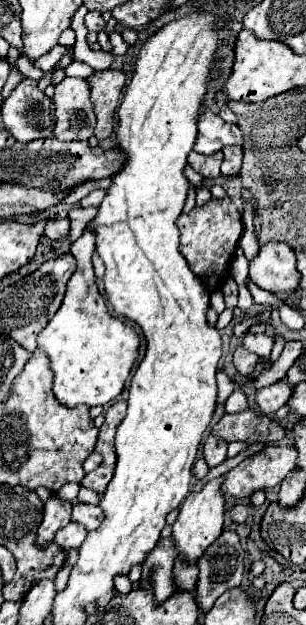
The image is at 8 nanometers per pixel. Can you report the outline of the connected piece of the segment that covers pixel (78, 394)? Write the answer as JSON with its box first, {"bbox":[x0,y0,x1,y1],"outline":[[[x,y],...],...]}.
{"bbox":[37,222,139,408],"outline":[[[91,222],[85,226],[83,236],[71,244],[71,254],[77,260],[77,270],[67,284],[61,308],[39,332],[37,346],[49,356],[53,370],[53,394],[61,404],[69,408],[79,404],[103,406],[121,394],[137,358],[139,336],[131,326],[109,314],[103,296],[97,290],[93,272],[95,236]]]}

